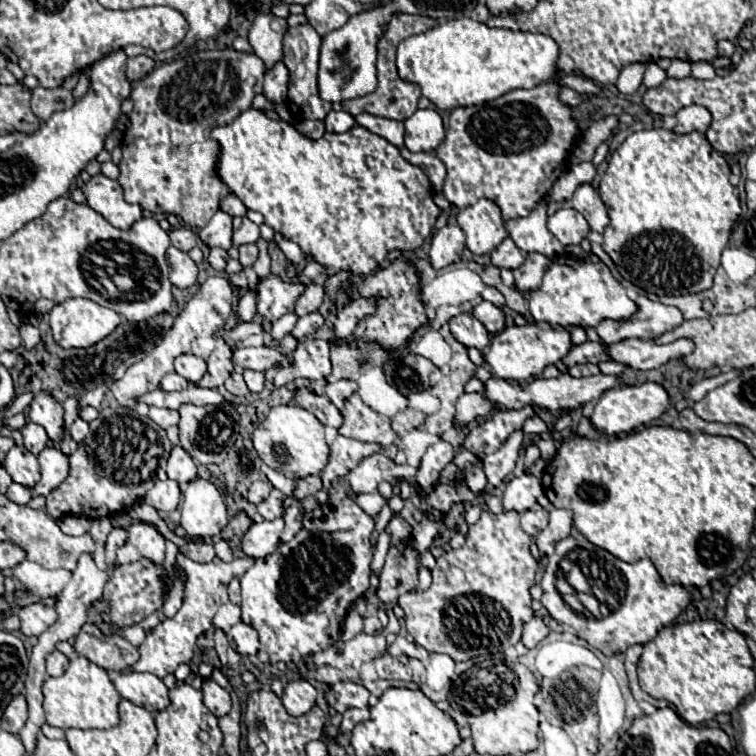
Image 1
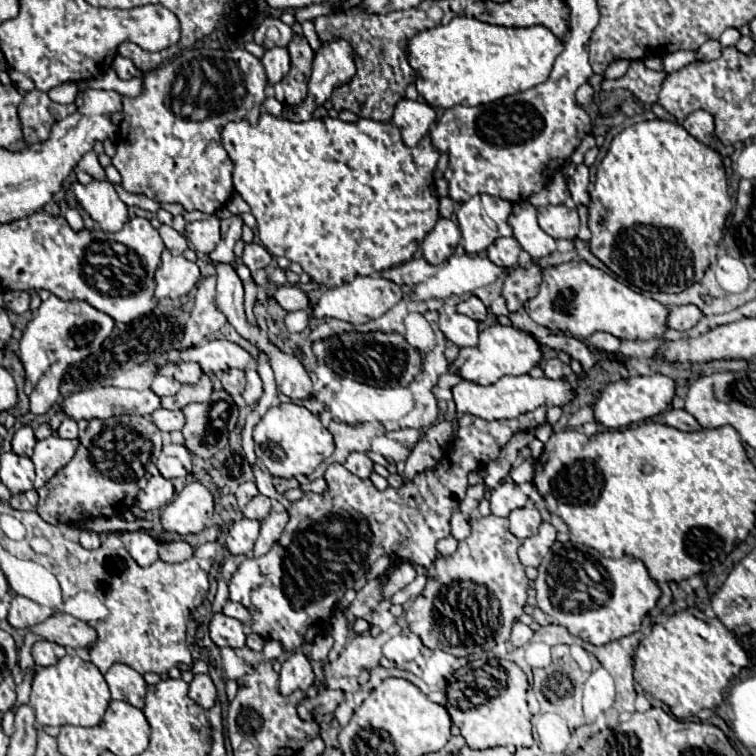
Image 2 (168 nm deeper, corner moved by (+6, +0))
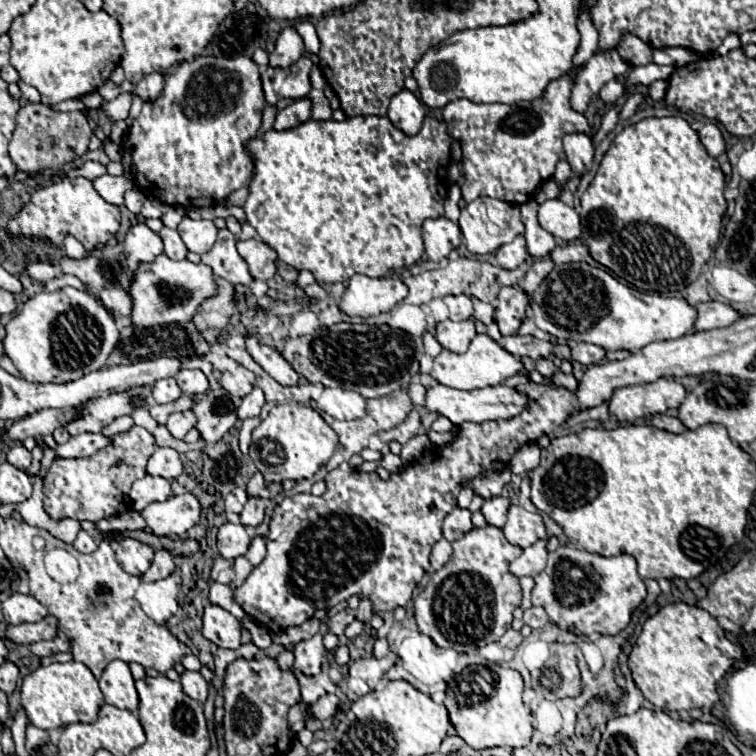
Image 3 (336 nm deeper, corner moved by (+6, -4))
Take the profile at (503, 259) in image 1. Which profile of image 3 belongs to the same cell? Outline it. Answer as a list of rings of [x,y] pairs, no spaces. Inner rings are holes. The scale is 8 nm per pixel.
[[[517,236],[513,242],[503,244],[503,246],[497,250],[495,258],[497,258],[499,266],[501,266],[501,268],[505,268],[505,270],[513,270],[513,268],[521,266],[521,264],[529,258],[523,236]]]

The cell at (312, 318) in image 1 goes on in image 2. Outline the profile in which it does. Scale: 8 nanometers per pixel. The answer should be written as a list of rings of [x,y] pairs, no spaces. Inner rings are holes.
[[[355,276],[351,284],[327,290],[313,308],[315,318],[341,318],[351,324],[363,324],[383,316],[391,306],[403,298],[401,286],[381,276]]]

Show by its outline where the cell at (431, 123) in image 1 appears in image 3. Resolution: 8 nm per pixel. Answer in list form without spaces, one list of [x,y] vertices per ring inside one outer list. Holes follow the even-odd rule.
[[[409,90],[395,94],[389,104],[389,120],[407,136],[415,136],[421,130],[425,116],[427,110],[423,102]]]

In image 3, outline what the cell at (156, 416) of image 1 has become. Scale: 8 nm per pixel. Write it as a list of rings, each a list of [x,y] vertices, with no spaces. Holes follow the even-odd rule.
[[[191,410],[181,412],[181,414],[171,414],[165,426],[175,438],[183,438],[195,426],[195,416]]]

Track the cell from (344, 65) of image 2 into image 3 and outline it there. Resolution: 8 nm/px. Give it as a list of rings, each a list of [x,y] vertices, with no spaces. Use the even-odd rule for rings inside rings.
[[[301,98],[293,104],[289,104],[285,110],[281,110],[277,114],[277,120],[275,120],[275,126],[273,128],[293,128],[295,124],[303,124],[311,118],[311,100],[309,98]]]

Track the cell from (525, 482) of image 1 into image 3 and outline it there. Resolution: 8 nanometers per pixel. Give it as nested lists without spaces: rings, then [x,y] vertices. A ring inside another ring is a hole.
[[[493,496],[493,498],[485,500],[481,512],[483,512],[487,524],[501,528],[507,522],[509,506],[511,506],[511,500],[507,496]]]

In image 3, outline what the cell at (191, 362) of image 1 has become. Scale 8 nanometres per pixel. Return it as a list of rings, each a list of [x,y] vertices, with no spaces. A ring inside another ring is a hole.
[[[181,370],[177,374],[177,384],[189,396],[199,396],[209,388],[209,382],[201,370]]]

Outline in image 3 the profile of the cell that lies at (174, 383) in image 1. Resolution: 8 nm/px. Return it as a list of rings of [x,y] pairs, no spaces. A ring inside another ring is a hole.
[[[163,378],[153,386],[153,398],[157,404],[165,404],[165,402],[173,402],[181,396],[181,388],[177,386],[177,382],[173,378]]]

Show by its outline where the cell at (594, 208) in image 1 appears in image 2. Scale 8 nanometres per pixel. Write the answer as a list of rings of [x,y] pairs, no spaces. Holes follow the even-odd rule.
[[[579,164],[575,168],[575,174],[569,178],[569,192],[577,204],[589,204],[587,186],[589,186],[589,168],[585,164]]]

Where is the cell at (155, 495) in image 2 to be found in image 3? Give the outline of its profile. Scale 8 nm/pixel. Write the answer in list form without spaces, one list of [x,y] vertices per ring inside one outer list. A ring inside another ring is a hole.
[[[145,476],[143,480],[135,480],[131,488],[131,502],[137,512],[143,512],[153,502],[165,502],[171,498],[171,482],[159,476]]]

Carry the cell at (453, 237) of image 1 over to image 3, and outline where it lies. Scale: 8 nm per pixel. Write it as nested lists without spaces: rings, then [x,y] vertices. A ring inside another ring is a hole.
[[[445,216],[423,222],[423,242],[429,260],[441,262],[461,244],[461,228]]]

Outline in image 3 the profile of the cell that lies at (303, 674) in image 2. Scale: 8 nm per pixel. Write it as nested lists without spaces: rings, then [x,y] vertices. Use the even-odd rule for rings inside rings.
[[[315,634],[311,640],[305,640],[293,646],[293,654],[295,654],[293,668],[295,670],[299,670],[305,676],[315,676],[317,672],[321,672],[321,664],[327,662],[327,652],[323,648],[321,638],[323,638],[321,634]]]

